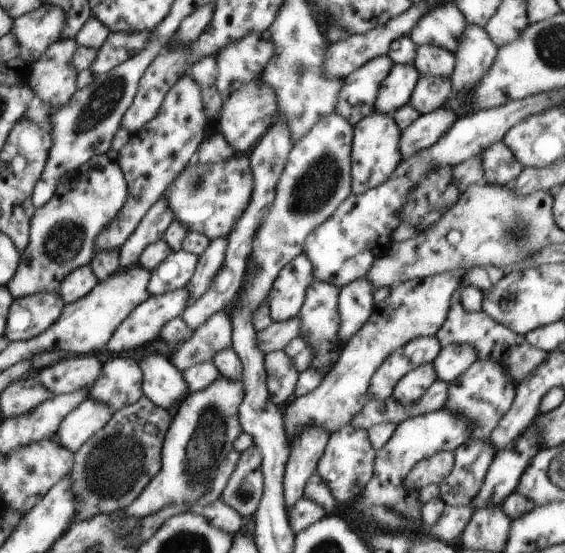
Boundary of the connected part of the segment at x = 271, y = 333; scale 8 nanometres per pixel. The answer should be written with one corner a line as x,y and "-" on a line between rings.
299,316
289,321
272,323
256,333
257,347
267,355
272,351
283,351
300,332

